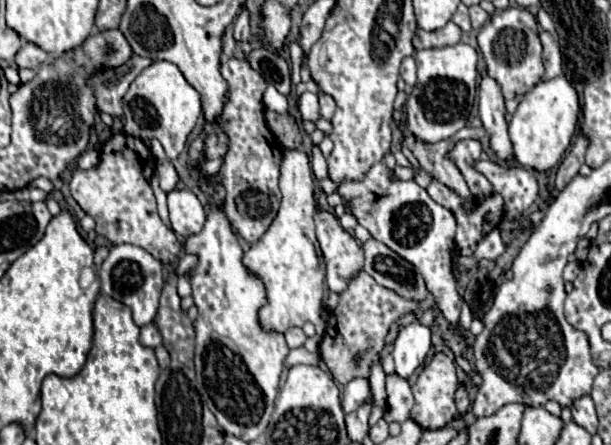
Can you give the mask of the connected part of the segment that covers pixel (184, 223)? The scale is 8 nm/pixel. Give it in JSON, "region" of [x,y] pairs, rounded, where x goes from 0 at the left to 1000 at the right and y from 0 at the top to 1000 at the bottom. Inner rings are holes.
{"region":[[[308,425],[278,429],[275,434],[275,470],[278,470],[282,515],[295,533],[324,524],[324,515],[331,515],[331,497],[337,497],[337,474],[334,474],[331,456]]]}

